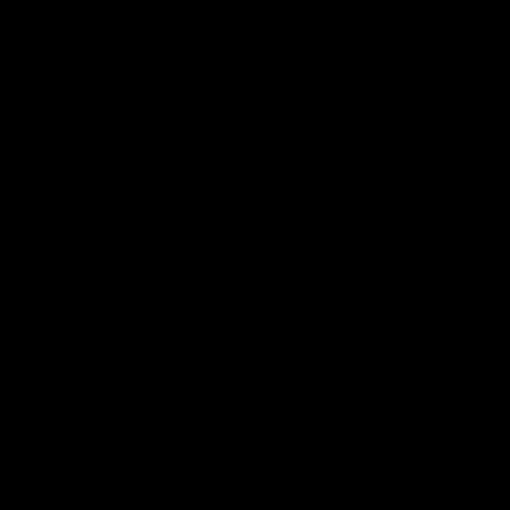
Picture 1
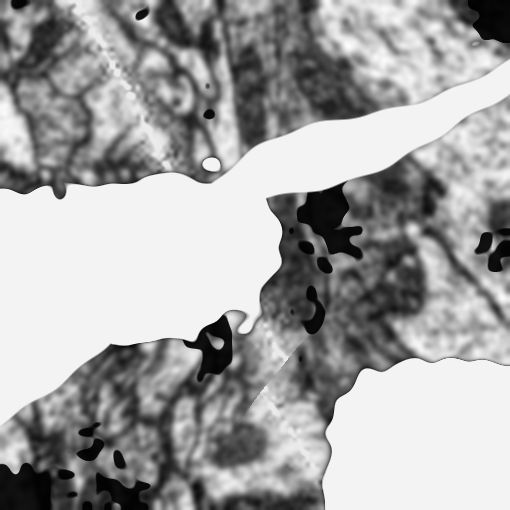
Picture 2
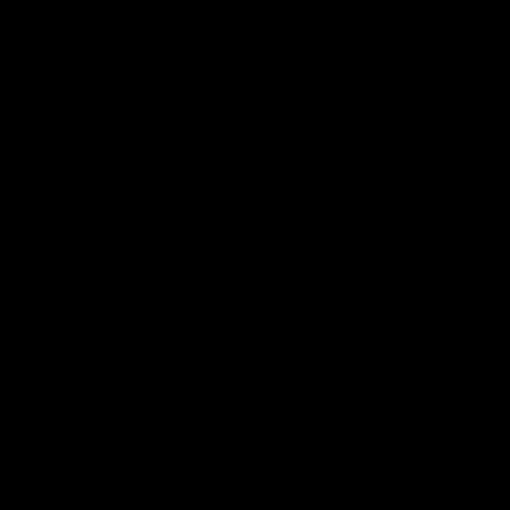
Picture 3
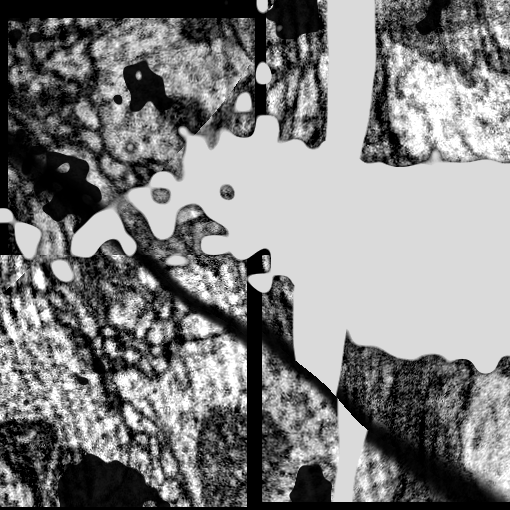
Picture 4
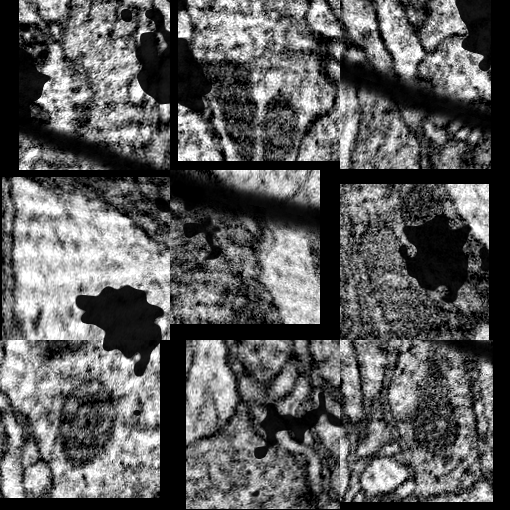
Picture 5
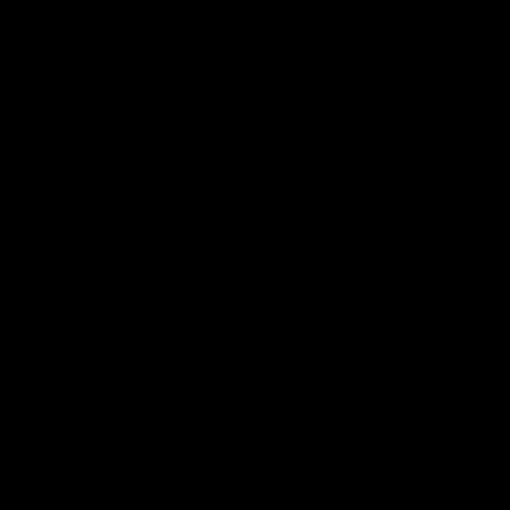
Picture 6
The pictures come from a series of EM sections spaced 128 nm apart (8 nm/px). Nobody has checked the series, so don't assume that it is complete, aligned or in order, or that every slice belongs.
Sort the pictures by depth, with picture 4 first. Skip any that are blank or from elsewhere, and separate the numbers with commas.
4, 5, 2

